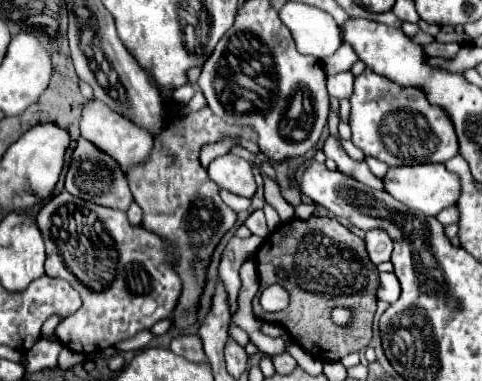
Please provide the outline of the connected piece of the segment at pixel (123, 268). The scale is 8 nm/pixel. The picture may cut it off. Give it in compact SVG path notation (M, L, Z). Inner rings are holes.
M64 190L40 208L36 220L46 242L46 274L68 280L80 292L84 302L76 316L66 316L56 328L56 336L66 348L80 354L94 354L98 348L108 348L140 330L150 330L158 320L172 314L182 284L170 264L170 246L142 226L130 226L124 212L80 200ZM148 300L154 300L156 308L150 316L144 316L142 306Z

